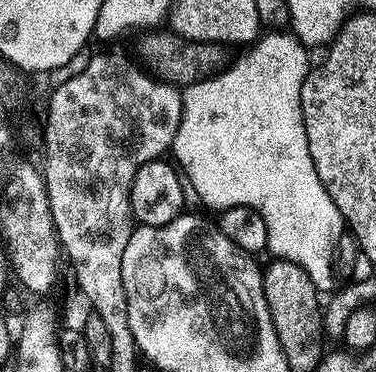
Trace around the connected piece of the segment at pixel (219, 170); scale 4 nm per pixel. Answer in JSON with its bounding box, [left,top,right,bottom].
[170,31,345,293]

